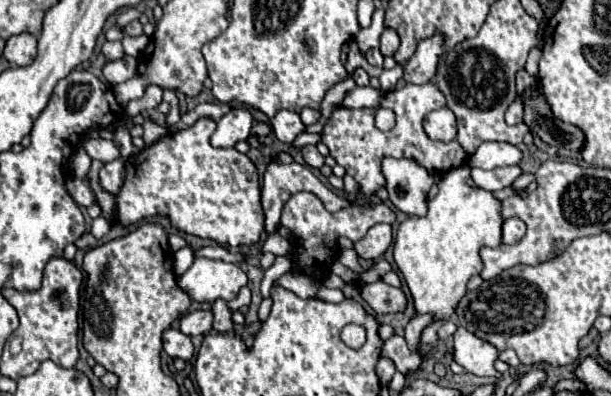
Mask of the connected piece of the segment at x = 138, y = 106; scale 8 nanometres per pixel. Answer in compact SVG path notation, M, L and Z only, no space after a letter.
M148 85L146 91L144 91L144 95L140 99L128 103L128 113L130 115L140 115L142 111L158 107L160 101L162 101L162 89L158 85Z

